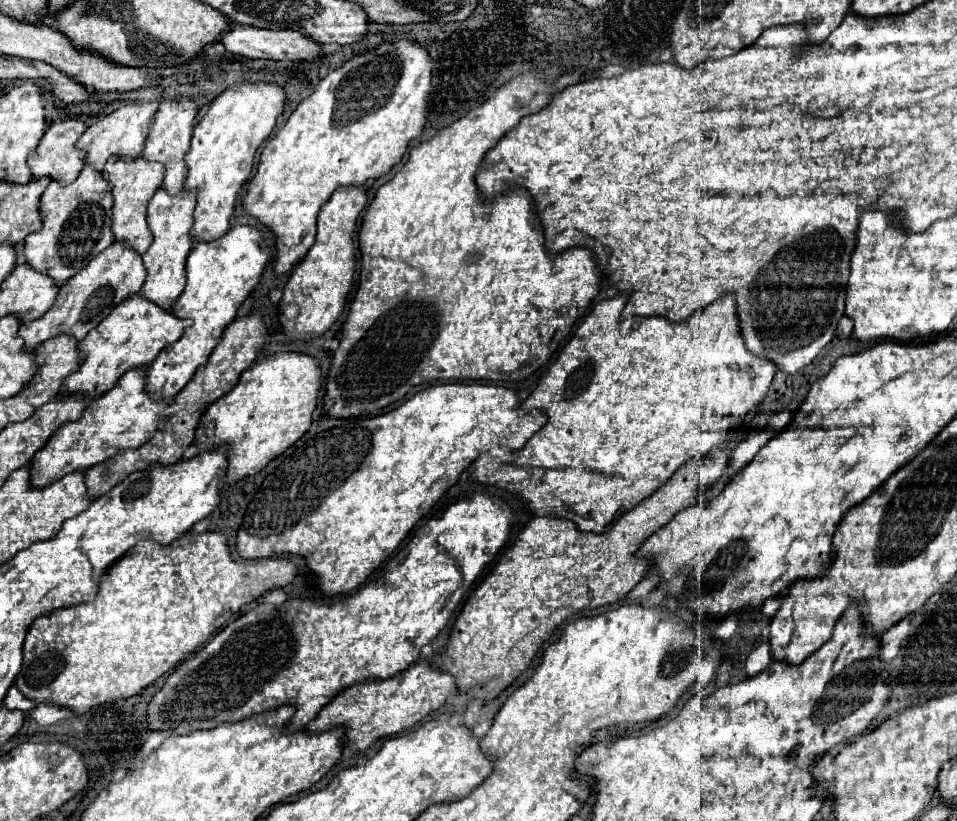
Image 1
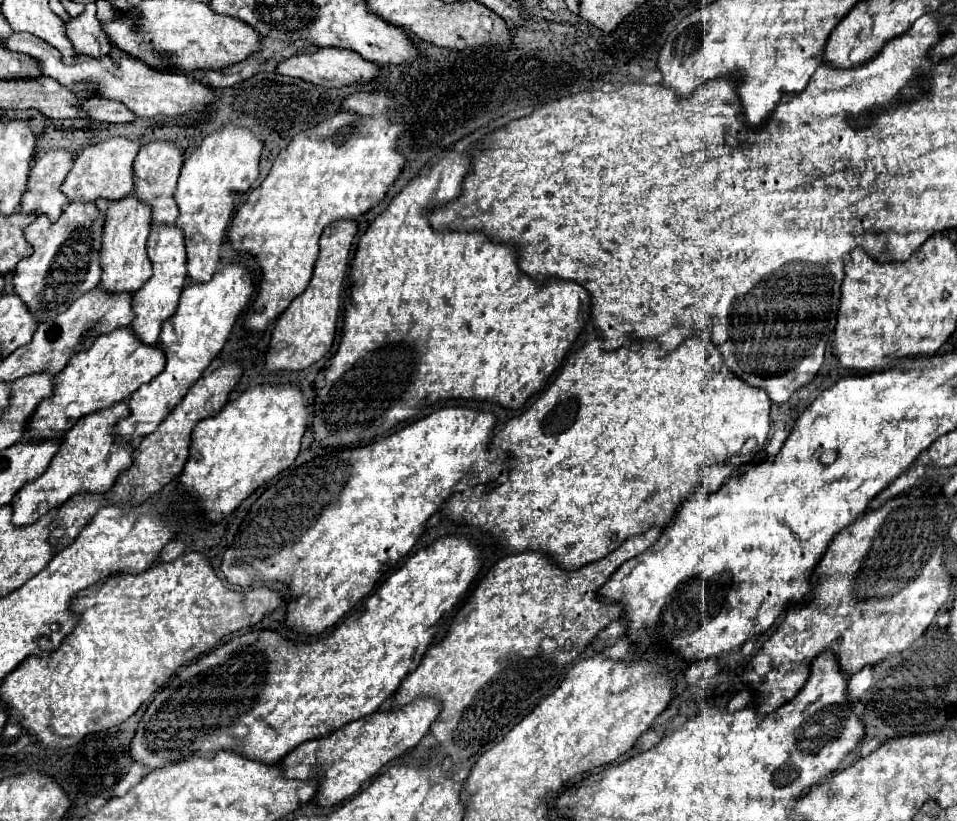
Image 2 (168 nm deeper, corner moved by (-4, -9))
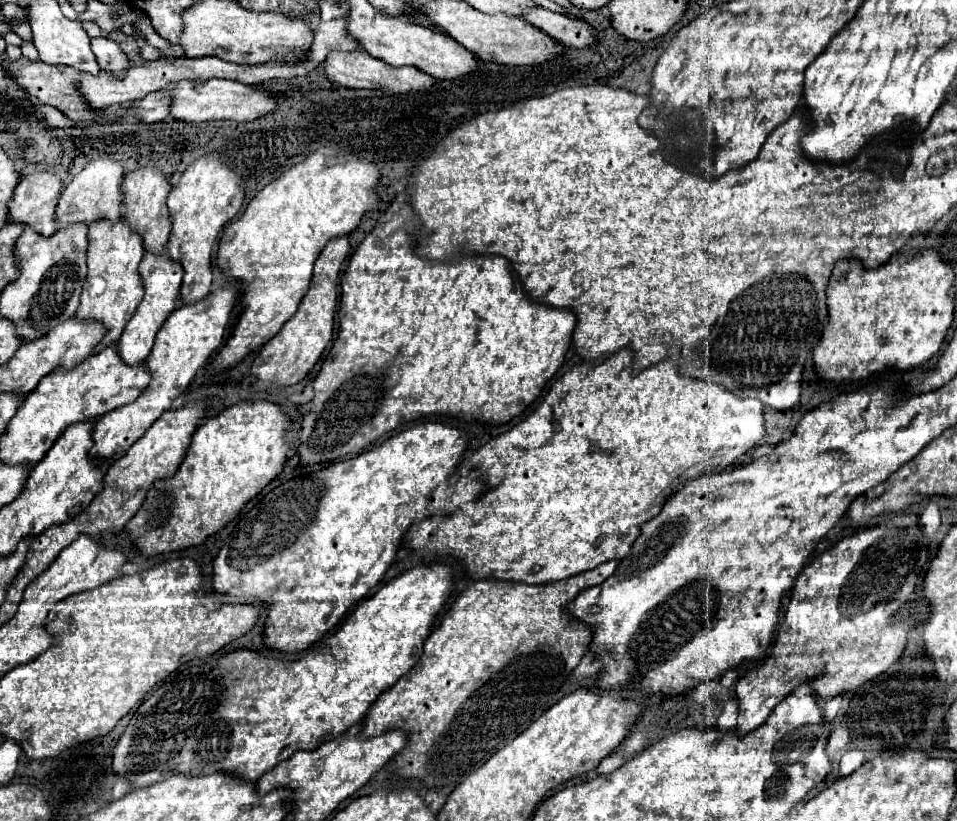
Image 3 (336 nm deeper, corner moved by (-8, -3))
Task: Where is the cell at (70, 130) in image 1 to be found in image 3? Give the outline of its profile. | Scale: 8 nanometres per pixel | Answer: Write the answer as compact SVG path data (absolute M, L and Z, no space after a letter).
M35 171L21 177L13 199L9 201L11 221L35 227L41 235L53 235L59 229L55 207L61 195L63 181L55 171Z

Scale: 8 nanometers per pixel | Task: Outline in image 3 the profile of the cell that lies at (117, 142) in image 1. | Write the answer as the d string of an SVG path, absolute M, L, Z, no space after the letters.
M101 155L93 161L89 161L81 173L77 173L77 177L73 177L73 181L63 189L61 197L59 197L59 205L55 211L57 221L63 225L69 223L93 223L95 219L107 217L111 221L117 221L123 213L123 191L121 191L121 181L123 181L123 165L121 161L115 159L115 155Z

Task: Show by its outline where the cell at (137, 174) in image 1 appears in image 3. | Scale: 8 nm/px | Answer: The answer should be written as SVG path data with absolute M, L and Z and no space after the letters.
M125 217L117 219L115 223L111 223L109 219L93 221L93 225L89 225L89 241L91 243L87 249L87 255L89 255L87 283L81 293L81 305L75 315L81 319L97 319L97 321L101 319L101 323L105 323L105 327L109 329L109 333L99 343L99 347L93 351L97 353L107 343L119 341L125 323L129 321L135 307L143 299L145 287L141 283L139 263L145 255L145 247L143 247L141 235L129 227Z

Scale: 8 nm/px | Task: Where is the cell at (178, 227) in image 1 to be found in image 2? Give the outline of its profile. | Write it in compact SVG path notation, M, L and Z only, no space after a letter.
M169 225L169 227L153 227L147 239L147 255L153 265L153 275L151 279L133 295L133 321L131 321L131 331L137 335L137 339L145 345L155 345L157 337L161 333L161 325L165 319L169 319L177 305L181 291L185 287L187 279L187 259L185 259L185 243L183 243L183 233L179 227Z

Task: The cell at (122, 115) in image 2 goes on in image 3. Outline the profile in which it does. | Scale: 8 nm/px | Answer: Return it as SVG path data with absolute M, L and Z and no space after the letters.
M149 93L145 99L131 101L135 109L135 117L141 123L155 123L169 117L169 95L161 93Z

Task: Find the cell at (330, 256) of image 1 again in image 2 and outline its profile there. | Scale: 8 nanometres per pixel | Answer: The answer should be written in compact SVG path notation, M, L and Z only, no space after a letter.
M353 219L331 223L323 231L319 241L321 251L309 287L285 309L285 313L277 319L273 327L269 351L265 357L265 367L269 373L277 373L283 369L285 371L307 369L331 349L337 329L337 315L341 309L341 287L347 275L349 251L355 233L357 233L357 223Z

